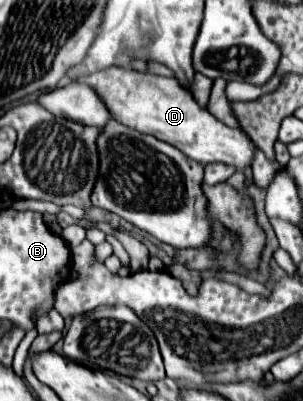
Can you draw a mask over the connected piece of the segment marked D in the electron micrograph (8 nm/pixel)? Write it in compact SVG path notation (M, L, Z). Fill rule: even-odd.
M106 68L102 72L80 78L92 86L104 104L122 124L178 148L190 160L202 166L212 162L222 162L234 166L236 170L250 168L256 154L256 144L238 128L230 128L202 108L194 96L178 84L176 78L164 78L150 72L136 72L132 68Z

